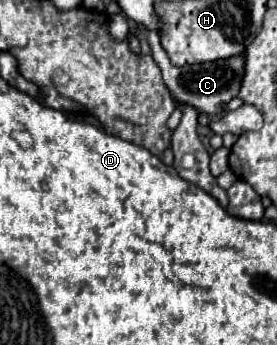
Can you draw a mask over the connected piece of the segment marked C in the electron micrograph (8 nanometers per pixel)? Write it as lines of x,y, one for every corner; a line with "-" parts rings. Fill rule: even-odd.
137,25
137,31
147,39
153,59
159,65
159,69
163,71
163,81
167,85
167,89
173,93
175,101
181,105
191,105
197,111
215,115
221,113
227,105
227,101
231,101
233,97
237,97
239,93
239,85
241,85
241,77
243,77
243,55
239,57
231,57
231,59
221,59
221,61
213,61
213,63
201,63
201,65
187,65
187,67
175,67
165,49
159,43
159,35
153,29
147,29
143,25

